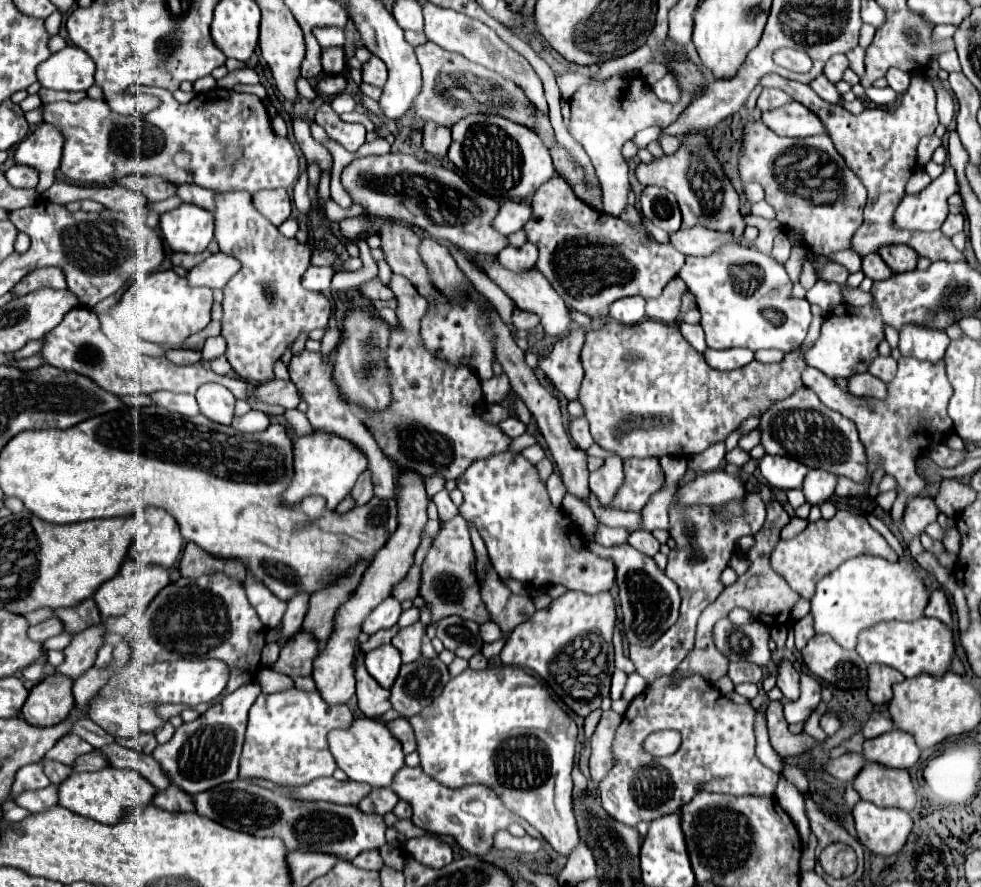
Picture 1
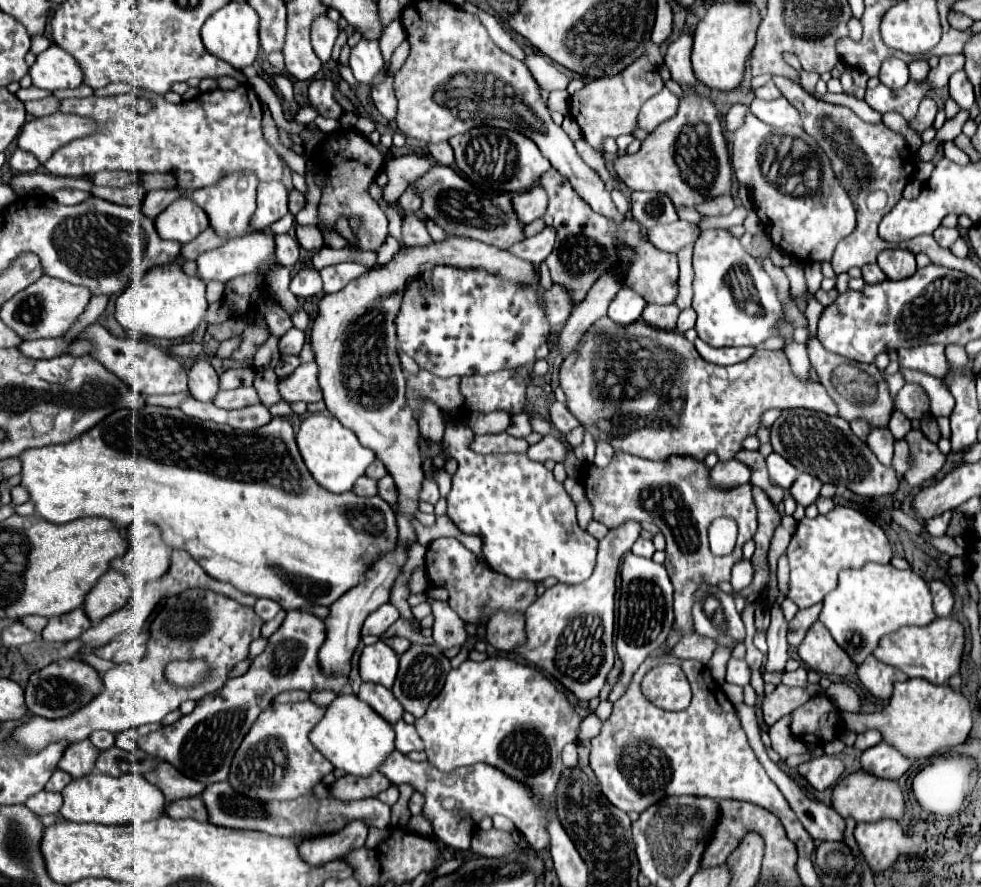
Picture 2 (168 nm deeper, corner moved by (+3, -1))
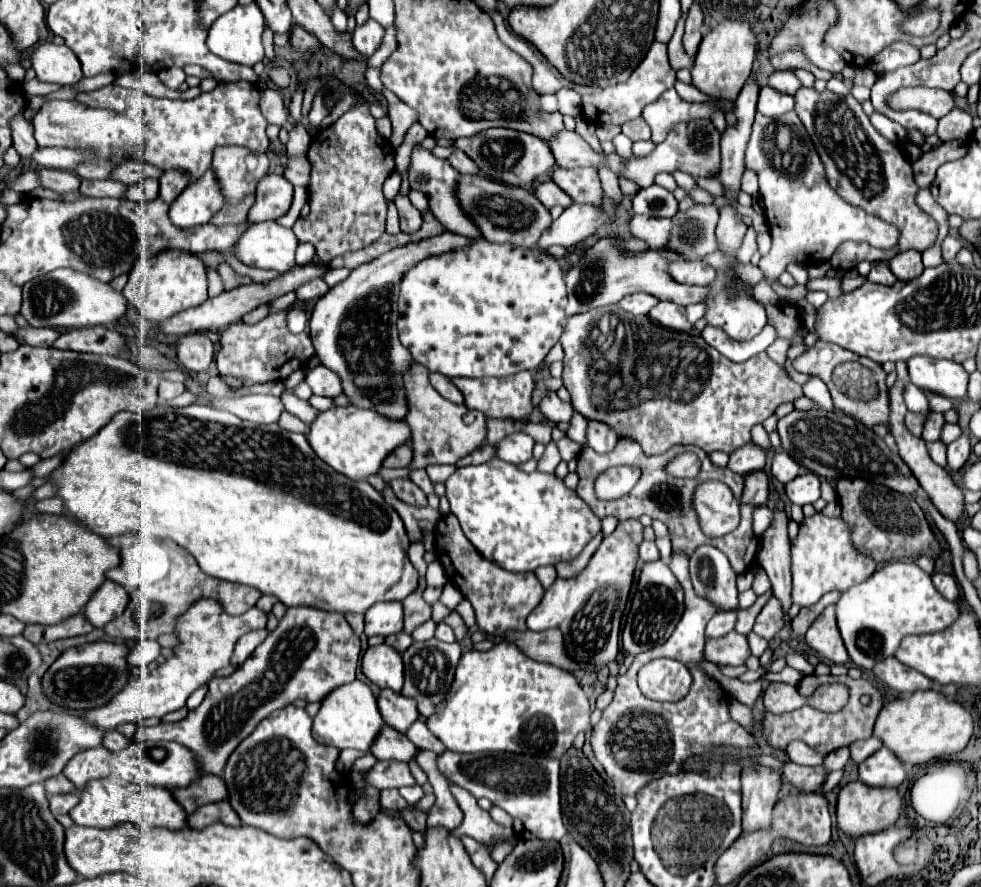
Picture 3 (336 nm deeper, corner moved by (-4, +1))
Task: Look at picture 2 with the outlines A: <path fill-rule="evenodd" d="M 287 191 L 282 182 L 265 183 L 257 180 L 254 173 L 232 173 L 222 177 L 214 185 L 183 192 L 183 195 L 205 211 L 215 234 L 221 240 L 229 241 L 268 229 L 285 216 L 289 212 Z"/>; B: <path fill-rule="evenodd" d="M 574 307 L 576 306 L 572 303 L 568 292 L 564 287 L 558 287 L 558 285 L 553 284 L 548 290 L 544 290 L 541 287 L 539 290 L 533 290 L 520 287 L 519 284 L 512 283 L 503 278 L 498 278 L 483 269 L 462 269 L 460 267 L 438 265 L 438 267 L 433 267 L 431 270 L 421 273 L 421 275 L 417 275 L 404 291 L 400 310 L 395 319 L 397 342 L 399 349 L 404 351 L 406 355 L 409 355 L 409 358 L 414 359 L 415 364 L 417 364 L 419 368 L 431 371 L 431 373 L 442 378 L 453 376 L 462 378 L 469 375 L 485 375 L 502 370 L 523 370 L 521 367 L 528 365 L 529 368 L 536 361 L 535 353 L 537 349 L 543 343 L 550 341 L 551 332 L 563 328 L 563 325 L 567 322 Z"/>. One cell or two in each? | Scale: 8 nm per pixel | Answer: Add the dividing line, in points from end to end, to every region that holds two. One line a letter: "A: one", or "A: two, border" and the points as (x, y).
A: two, border (259, 181), (255, 189), (255, 209), (250, 218), (250, 223), (259, 229)
B: two, border (543, 289), (539, 296), (539, 301), (551, 331)

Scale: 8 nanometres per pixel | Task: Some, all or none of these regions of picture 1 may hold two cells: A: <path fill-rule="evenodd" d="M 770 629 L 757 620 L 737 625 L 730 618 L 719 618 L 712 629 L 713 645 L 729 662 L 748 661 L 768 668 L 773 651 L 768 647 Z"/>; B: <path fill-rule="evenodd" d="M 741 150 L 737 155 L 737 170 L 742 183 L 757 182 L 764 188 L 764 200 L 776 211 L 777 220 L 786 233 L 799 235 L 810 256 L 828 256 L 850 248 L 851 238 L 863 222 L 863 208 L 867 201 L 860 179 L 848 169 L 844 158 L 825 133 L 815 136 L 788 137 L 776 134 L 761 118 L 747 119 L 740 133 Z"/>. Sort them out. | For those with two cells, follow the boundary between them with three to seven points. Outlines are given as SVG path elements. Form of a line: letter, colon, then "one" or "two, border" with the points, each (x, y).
A: one
B: one

